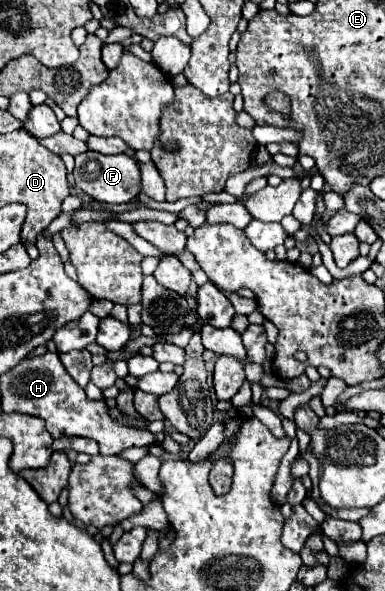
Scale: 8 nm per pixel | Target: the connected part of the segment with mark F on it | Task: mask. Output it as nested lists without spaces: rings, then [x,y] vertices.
[[[84,152],[76,156],[76,166],[74,166],[74,182],[76,188],[80,188],[84,194],[98,202],[106,204],[124,204],[130,202],[140,194],[140,168],[134,158],[128,154],[120,156],[106,156],[100,152]]]

